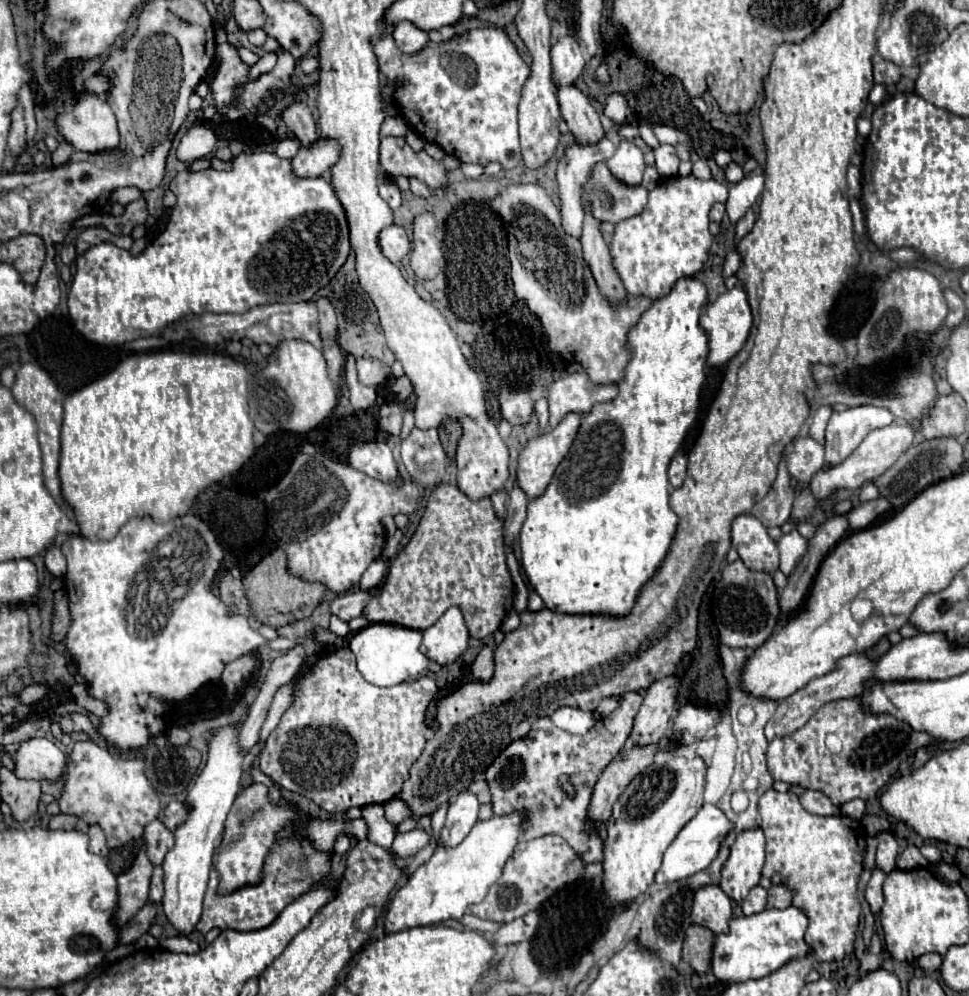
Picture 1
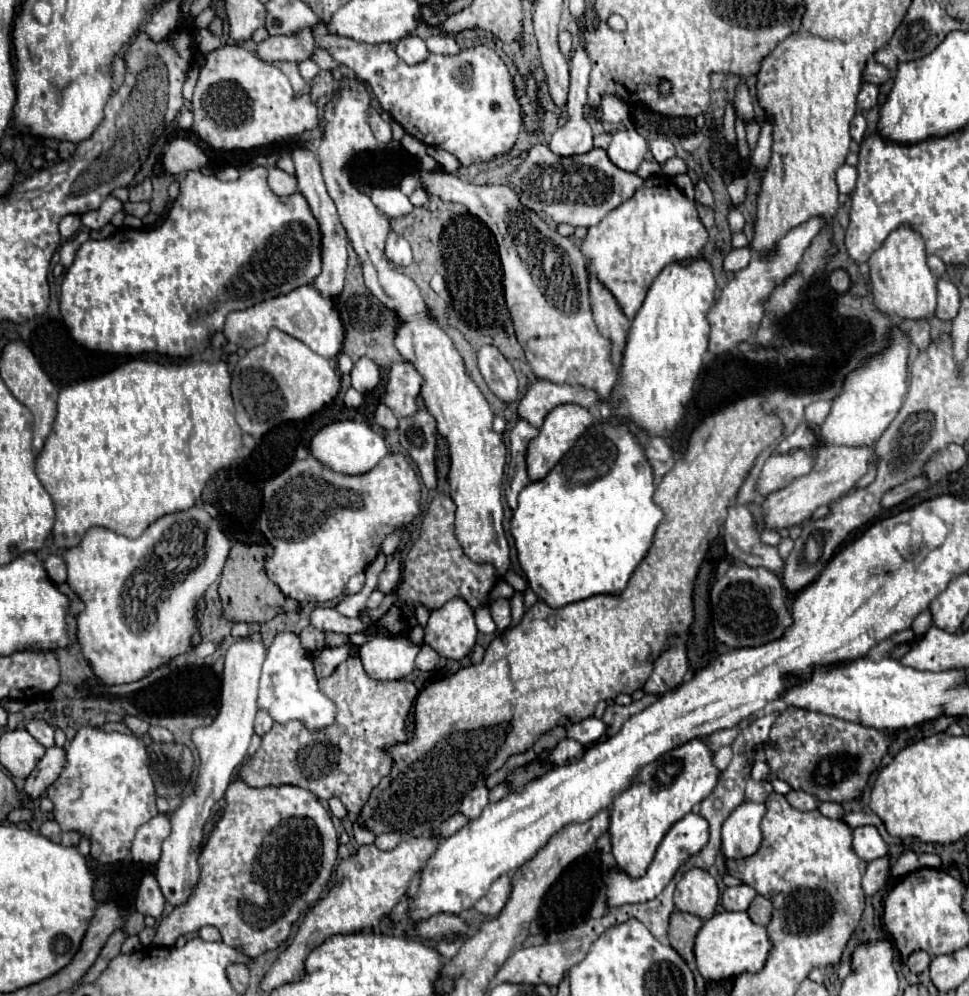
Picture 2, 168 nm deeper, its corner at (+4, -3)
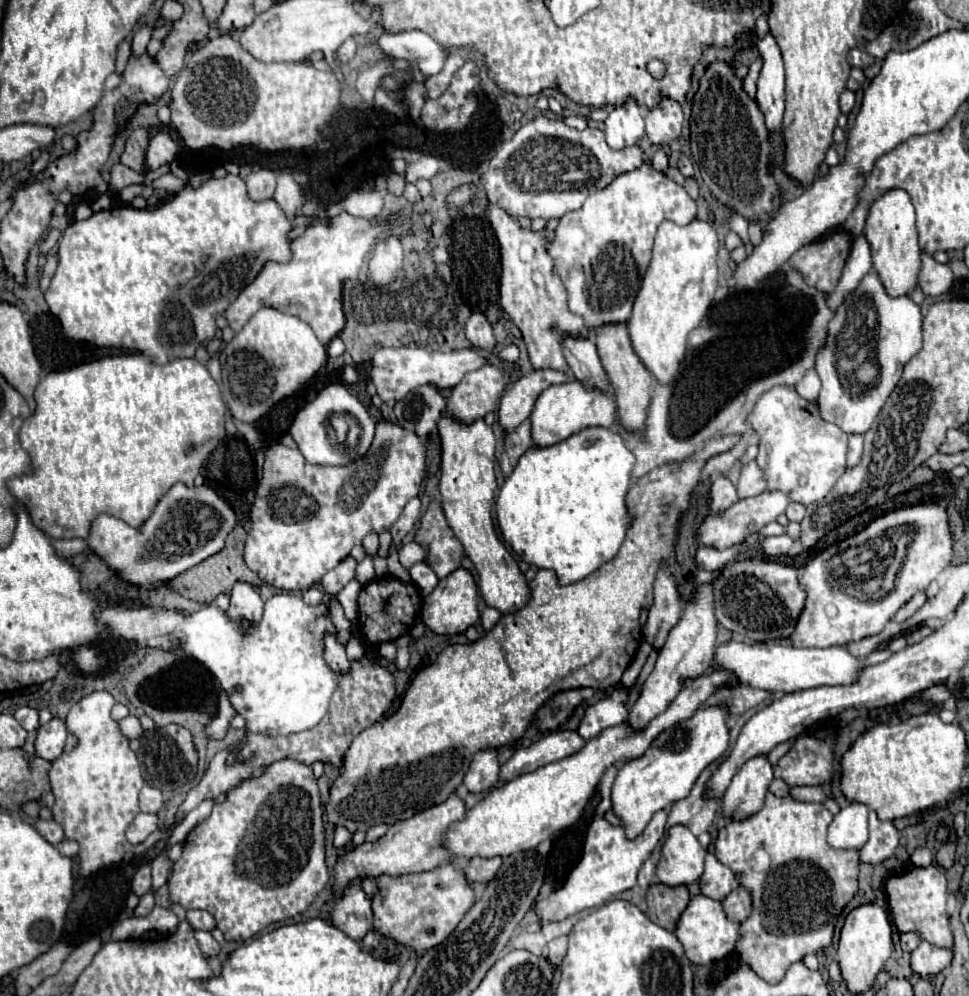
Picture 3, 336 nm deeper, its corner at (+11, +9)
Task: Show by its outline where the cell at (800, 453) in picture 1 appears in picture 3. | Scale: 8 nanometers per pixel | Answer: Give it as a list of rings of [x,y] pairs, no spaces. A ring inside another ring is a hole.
[[[750,462],[742,468],[742,474],[740,474],[740,480],[738,480],[738,498],[750,498],[750,496],[758,496],[762,494],[766,488],[766,480],[764,480],[764,474],[762,470],[758,468],[756,462]]]

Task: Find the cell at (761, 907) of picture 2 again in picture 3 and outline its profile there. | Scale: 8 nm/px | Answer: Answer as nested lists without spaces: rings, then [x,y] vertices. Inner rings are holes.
[[[736,888],[736,892],[732,890],[724,900],[722,900],[722,908],[726,912],[726,916],[734,922],[744,922],[750,912],[752,912],[752,900],[750,894],[744,888]]]

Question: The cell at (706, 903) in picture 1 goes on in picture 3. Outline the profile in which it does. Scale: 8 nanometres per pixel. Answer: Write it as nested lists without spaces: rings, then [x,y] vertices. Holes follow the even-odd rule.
[[[672,826],[660,850],[656,876],[668,886],[698,882],[704,872],[704,856],[706,850],[686,826]]]

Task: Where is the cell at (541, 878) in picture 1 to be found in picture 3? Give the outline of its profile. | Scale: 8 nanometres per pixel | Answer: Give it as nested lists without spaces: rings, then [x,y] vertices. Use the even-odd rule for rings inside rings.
[[[500,856],[494,858],[470,858],[466,864],[466,874],[472,882],[490,882],[500,868]]]

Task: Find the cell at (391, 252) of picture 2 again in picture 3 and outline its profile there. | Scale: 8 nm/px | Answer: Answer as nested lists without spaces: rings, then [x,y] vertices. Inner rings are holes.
[[[396,236],[382,238],[368,262],[368,276],[374,286],[386,286],[402,274],[402,244]]]

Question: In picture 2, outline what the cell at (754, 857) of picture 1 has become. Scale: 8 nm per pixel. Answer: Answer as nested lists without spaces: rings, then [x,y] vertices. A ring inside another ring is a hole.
[[[743,802],[723,824],[721,854],[725,860],[741,860],[753,856],[761,846],[759,822],[765,814],[765,804]]]

